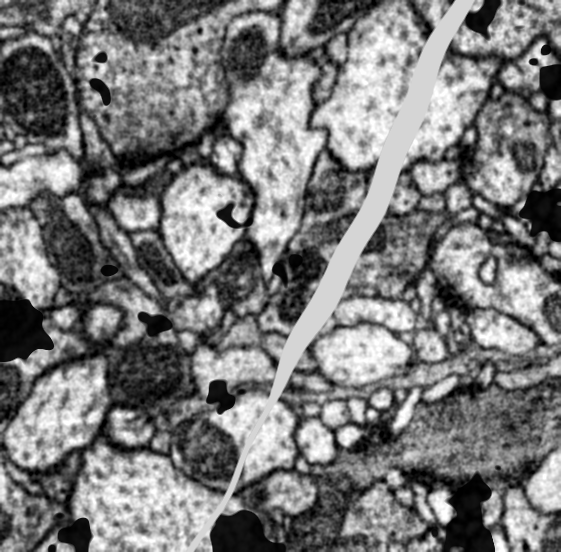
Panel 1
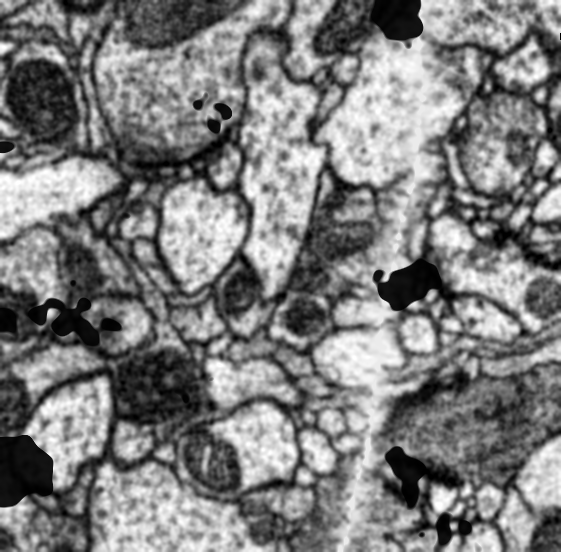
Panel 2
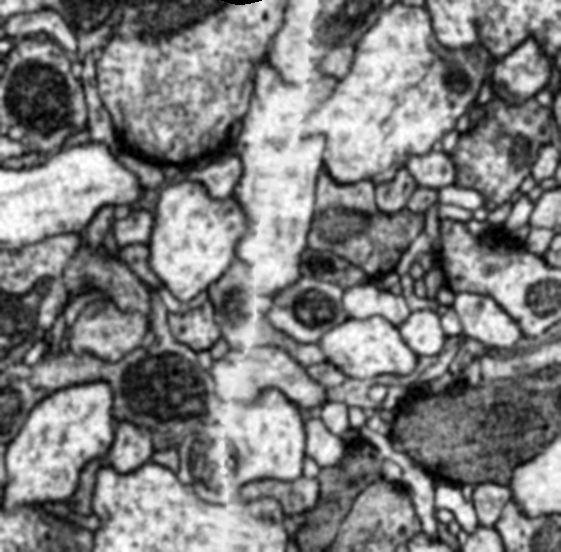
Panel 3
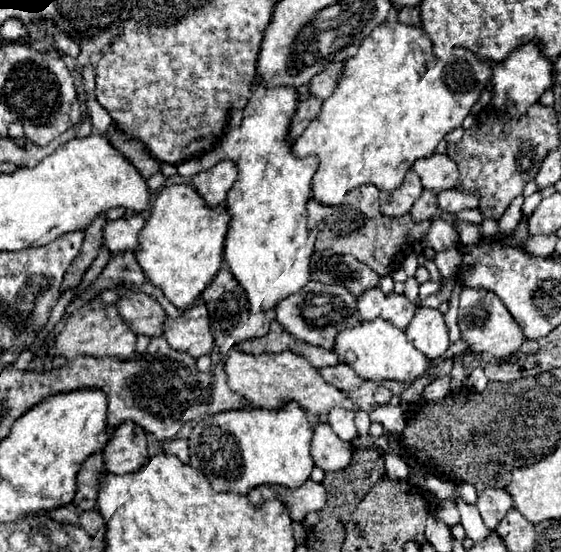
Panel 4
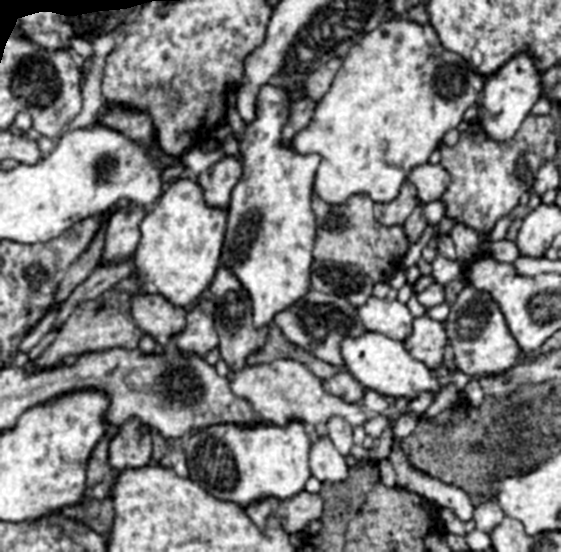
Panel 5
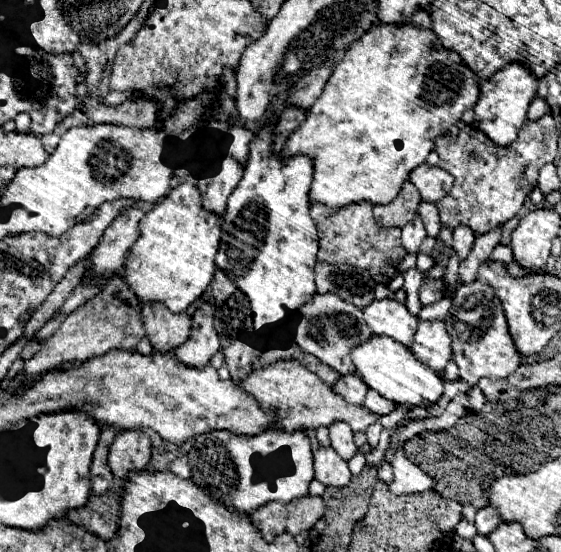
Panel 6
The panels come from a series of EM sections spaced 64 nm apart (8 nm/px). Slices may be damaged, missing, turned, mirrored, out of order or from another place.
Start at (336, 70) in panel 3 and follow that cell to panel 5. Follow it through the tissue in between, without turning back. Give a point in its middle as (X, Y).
(320, 82)

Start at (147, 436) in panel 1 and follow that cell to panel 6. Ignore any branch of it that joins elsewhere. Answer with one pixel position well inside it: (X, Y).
(130, 452)

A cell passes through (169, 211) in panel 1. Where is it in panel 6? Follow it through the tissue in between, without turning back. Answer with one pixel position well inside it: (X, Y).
(173, 263)

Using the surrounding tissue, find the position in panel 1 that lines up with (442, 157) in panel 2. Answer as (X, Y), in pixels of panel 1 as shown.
(453, 169)

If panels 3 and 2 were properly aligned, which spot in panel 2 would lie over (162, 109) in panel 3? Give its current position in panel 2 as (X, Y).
(163, 108)

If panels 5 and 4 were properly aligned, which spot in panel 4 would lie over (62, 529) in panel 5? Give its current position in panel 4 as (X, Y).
(57, 536)

